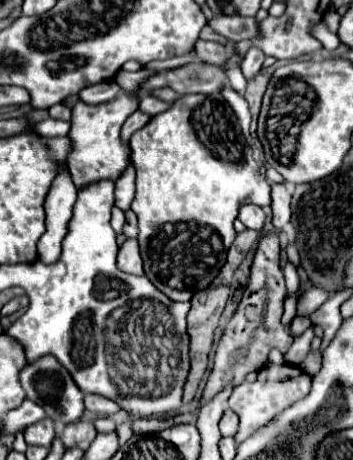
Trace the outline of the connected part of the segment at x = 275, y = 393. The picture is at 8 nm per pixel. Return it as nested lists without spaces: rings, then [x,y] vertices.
[[[267,364],[261,368],[257,380],[253,384],[241,384],[235,386],[231,398],[229,398],[229,408],[237,412],[239,416],[239,432],[235,434],[237,442],[247,440],[251,434],[255,434],[263,424],[267,424],[275,414],[285,410],[285,406],[305,398],[311,388],[311,376],[303,372],[301,368],[295,366],[277,366],[277,364]]]

